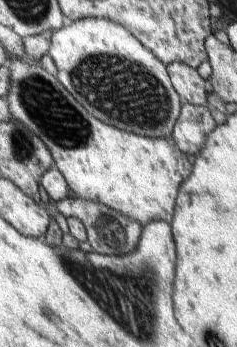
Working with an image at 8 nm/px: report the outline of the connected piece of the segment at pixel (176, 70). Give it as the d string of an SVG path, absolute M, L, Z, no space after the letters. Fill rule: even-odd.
M182 61L171 63L168 68L172 83L185 103L208 107L206 81L200 77L196 68Z

